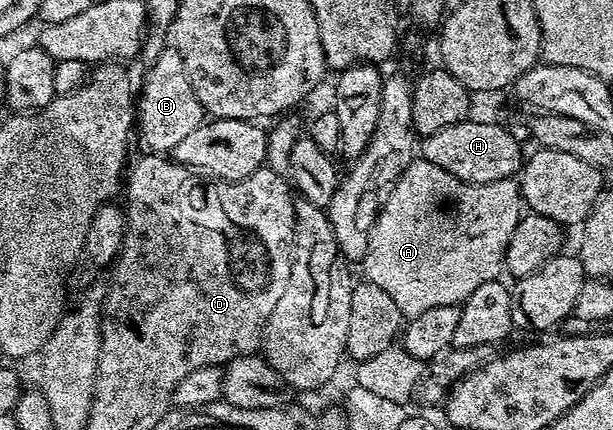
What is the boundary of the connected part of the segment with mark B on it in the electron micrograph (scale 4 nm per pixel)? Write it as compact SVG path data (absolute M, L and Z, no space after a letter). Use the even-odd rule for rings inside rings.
M165 47L162 55L154 59L154 63L147 66L148 74L144 77L144 91L142 99L138 101L142 111L140 121L138 117L138 129L144 132L144 137L149 141L151 148L156 151L172 151L181 143L182 139L194 131L206 120L205 102L201 101L196 93L196 87L192 77L188 73L188 67L184 62L184 56L179 48Z

